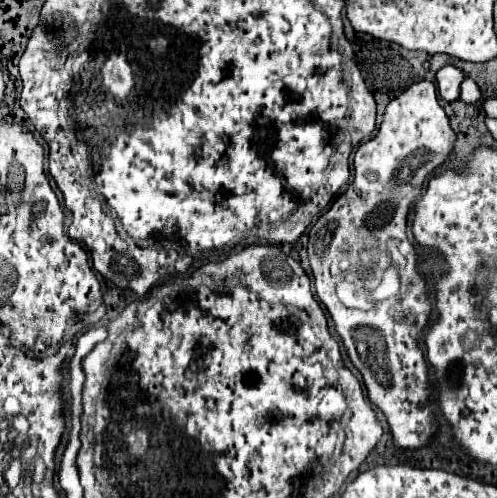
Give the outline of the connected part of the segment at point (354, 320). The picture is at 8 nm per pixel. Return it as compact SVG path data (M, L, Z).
M415 82L387 104L377 136L363 142L355 152L355 178L351 186L323 216L319 216L319 220L309 230L309 262L315 276L317 296L335 322L335 330L341 336L351 362L363 376L369 400L385 412L393 442L399 448L421 448L437 430L437 424L433 422L431 410L427 406L427 364L423 352L417 346L417 338L428 326L433 308L424 276L415 270L417 252L407 240L407 210L421 192L421 186L433 168L449 158L453 142L455 134L449 126L445 110L439 106L433 82Z

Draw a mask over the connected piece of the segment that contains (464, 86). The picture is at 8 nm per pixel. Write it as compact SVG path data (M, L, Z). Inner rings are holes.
M465 76L463 82L461 82L461 94L459 94L459 98L463 102L467 102L467 104L473 104L473 102L481 100L481 90L477 88L477 84L469 76Z

